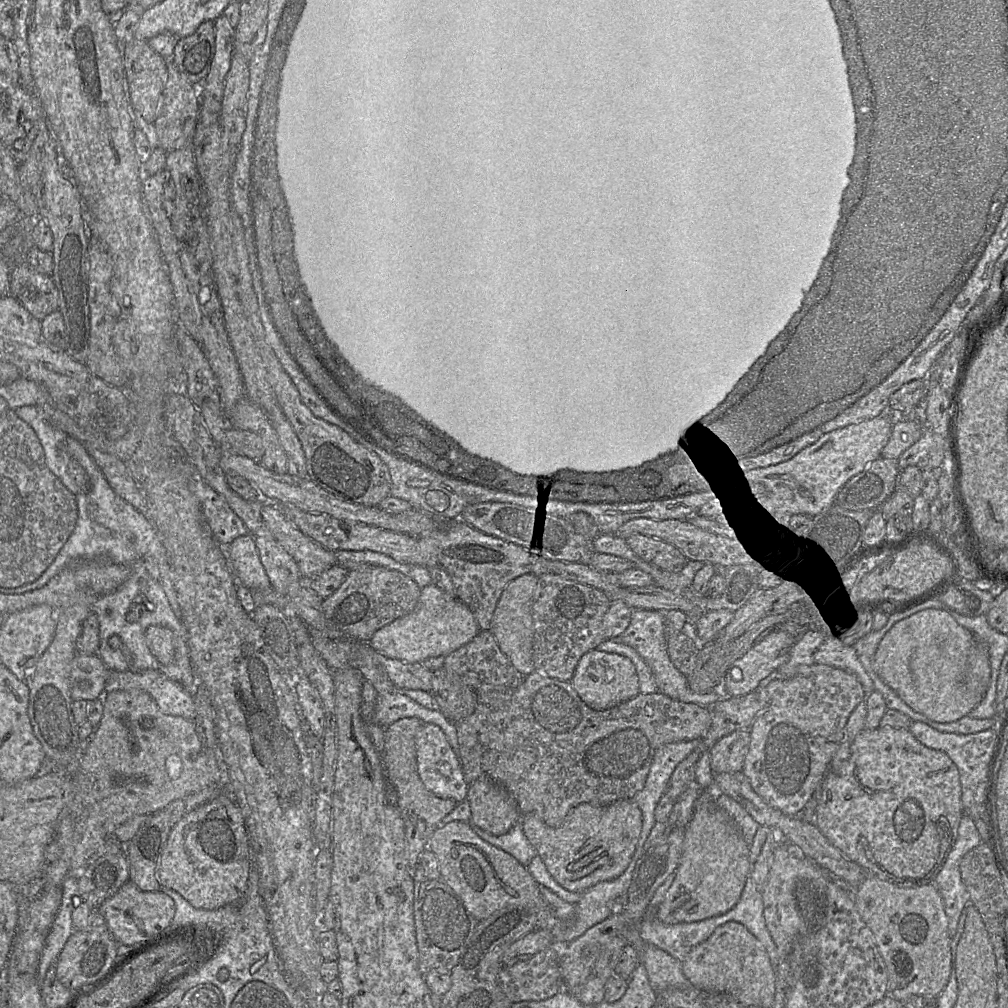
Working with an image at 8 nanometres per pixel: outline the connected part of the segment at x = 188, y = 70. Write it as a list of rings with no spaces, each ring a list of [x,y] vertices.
[[[206,21],[193,34],[179,38],[171,62],[191,83],[198,83],[208,74],[214,54],[214,21]]]

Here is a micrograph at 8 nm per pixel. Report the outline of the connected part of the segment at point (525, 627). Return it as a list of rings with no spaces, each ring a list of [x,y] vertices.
[[[528,573],[510,581],[502,592],[490,626],[490,631],[494,635],[501,652],[523,677],[535,671],[532,605],[538,578],[534,574]]]

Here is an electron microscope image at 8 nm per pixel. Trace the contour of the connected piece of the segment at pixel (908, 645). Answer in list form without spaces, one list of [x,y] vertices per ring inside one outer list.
[[[927,608],[894,623],[880,639],[873,656],[873,670],[915,712],[938,723],[950,723],[969,715],[984,698],[990,683],[986,643],[977,640],[946,611]]]

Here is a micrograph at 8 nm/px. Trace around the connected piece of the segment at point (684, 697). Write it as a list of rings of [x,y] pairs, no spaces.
[[[644,609],[634,610],[628,628],[617,639],[635,649],[647,663],[655,677],[659,690],[658,693],[681,702],[695,703],[703,707],[711,707],[724,697],[724,694],[720,690],[698,694],[690,689],[687,677],[670,660],[665,634],[665,615],[663,612]]]

